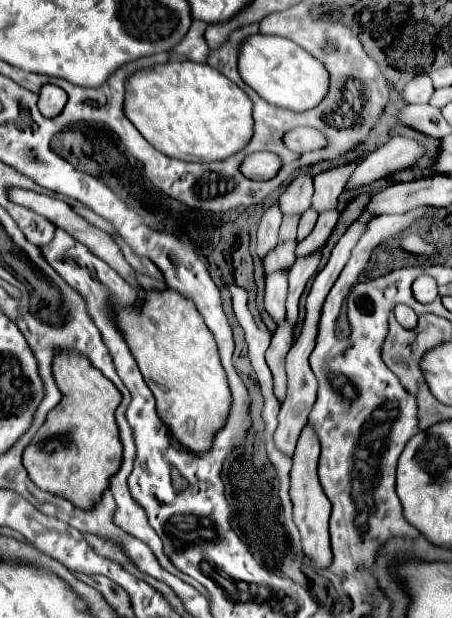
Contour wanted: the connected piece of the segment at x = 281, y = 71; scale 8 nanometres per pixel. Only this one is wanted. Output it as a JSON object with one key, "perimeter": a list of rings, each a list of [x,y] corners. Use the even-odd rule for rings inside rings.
{"perimeter":[[[257,34],[247,38],[239,52],[239,74],[263,100],[293,112],[313,110],[329,94],[329,72],[323,62],[295,42],[279,36]]]}

